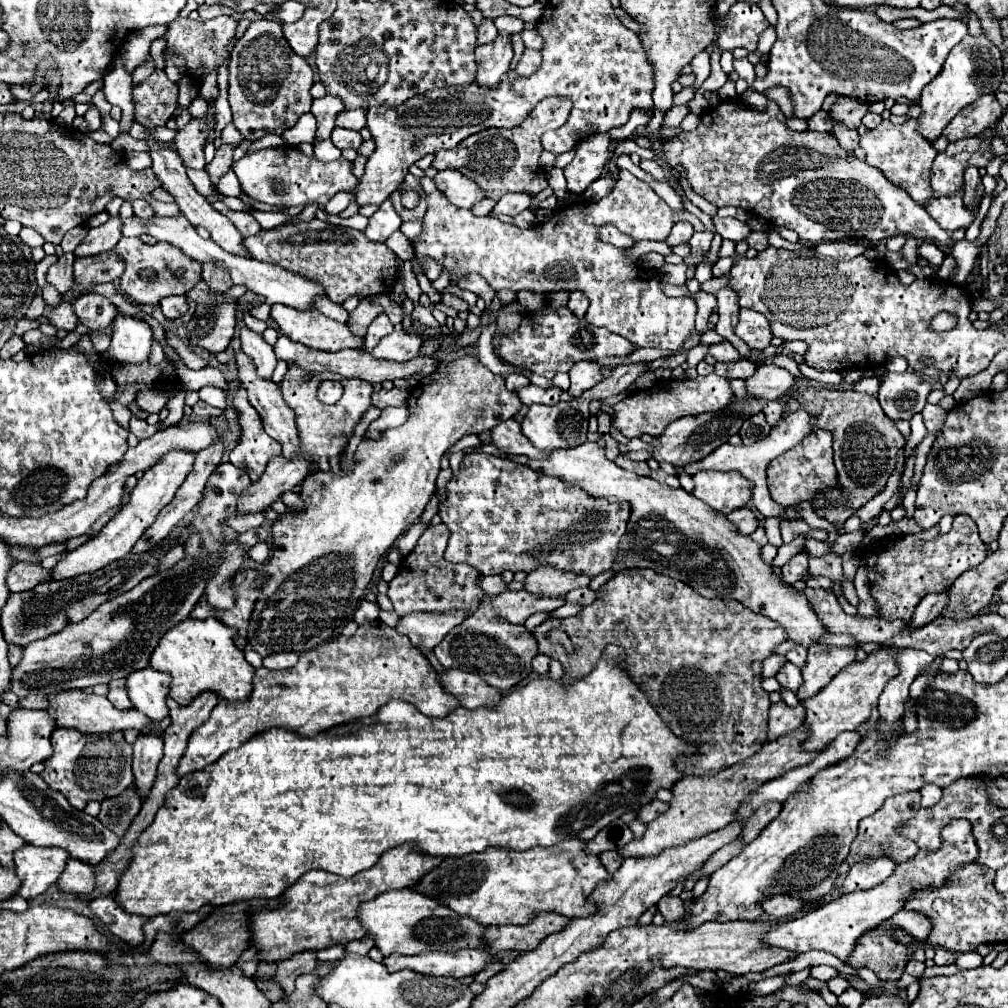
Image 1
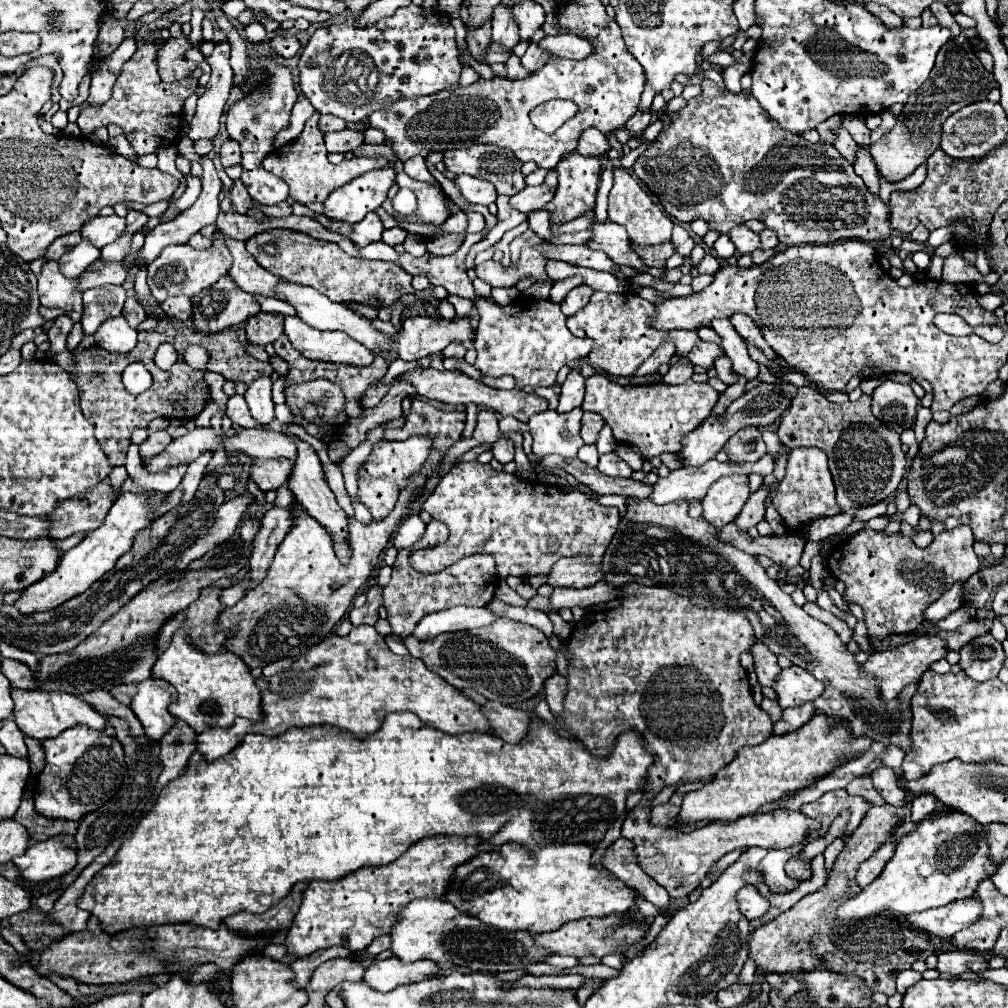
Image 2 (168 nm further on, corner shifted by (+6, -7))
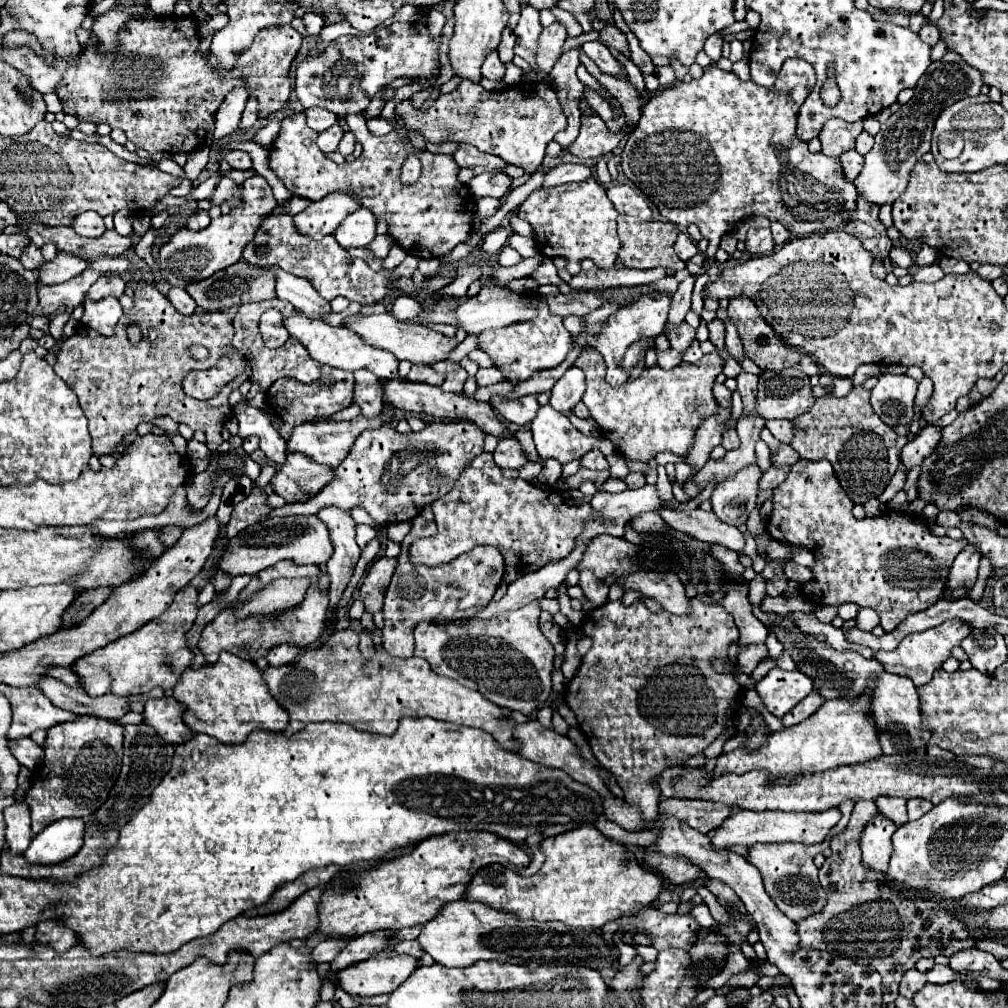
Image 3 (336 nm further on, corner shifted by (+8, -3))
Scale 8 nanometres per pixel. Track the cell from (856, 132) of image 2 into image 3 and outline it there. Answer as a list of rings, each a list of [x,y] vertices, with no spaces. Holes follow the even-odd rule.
[[[861,133],[859,137],[857,137],[857,145],[855,145],[855,149],[861,153],[861,155],[867,155],[869,151],[871,151],[871,147],[873,147],[873,137],[869,135],[869,133]]]

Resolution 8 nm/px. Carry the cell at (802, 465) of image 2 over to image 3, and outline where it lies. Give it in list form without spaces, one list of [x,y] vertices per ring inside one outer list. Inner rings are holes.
[[[803,459],[795,463],[789,471],[789,477],[777,489],[773,489],[771,501],[773,511],[767,521],[767,533],[775,541],[793,547],[807,547],[815,557],[815,563],[809,567],[813,577],[811,581],[801,585],[801,593],[817,605],[839,607],[843,603],[855,603],[859,607],[871,607],[881,617],[881,627],[885,629],[885,633],[893,631],[909,613],[925,611],[929,609],[929,605],[941,599],[951,563],[967,545],[965,539],[955,541],[949,537],[937,537],[923,521],[907,517],[899,511],[885,511],[877,517],[867,517],[861,521],[855,519],[851,513],[853,501],[841,489],[829,461]]]

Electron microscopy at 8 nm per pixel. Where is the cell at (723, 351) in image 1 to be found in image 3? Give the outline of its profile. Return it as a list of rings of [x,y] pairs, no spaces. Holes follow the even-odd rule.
[[[681,323],[679,327],[667,327],[667,337],[669,337],[669,341],[671,341],[671,347],[673,349],[677,349],[677,351],[685,351],[689,345],[691,345],[691,341],[695,339],[695,329],[691,327],[691,325],[687,325],[687,323]]]

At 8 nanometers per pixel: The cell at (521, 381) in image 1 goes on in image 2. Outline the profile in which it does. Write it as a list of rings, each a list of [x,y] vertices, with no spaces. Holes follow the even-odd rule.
[[[483,377],[483,383],[493,389],[515,389],[515,381],[511,377]]]

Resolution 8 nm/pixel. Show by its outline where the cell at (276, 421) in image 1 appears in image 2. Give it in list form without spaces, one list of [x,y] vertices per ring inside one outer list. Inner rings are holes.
[[[283,431],[283,433],[287,437],[291,437],[293,443],[295,443],[295,447],[297,447],[297,457],[295,457],[291,475],[287,479],[287,485],[295,493],[297,501],[305,505],[307,513],[311,513],[311,517],[315,517],[325,529],[331,529],[331,533],[335,533],[335,541],[339,541],[339,557],[343,557],[343,561],[347,561],[347,545],[343,545],[343,537],[347,537],[347,515],[339,507],[339,503],[335,501],[335,495],[333,495],[333,491],[329,489],[329,485],[325,481],[325,473],[323,473],[321,461],[317,457],[315,449],[309,443],[305,443],[303,439],[299,439],[297,435],[293,435],[289,431]]]

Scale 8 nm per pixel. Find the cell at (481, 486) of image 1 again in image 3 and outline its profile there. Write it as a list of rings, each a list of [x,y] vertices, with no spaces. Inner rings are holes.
[[[481,453],[463,469],[457,485],[433,503],[437,533],[429,539],[419,539],[411,545],[409,555],[417,565],[443,565],[475,545],[493,545],[505,557],[509,567],[547,565],[573,549],[585,521],[593,515],[589,503],[567,505],[553,489],[543,489],[529,481],[507,479],[495,465],[491,453]]]

